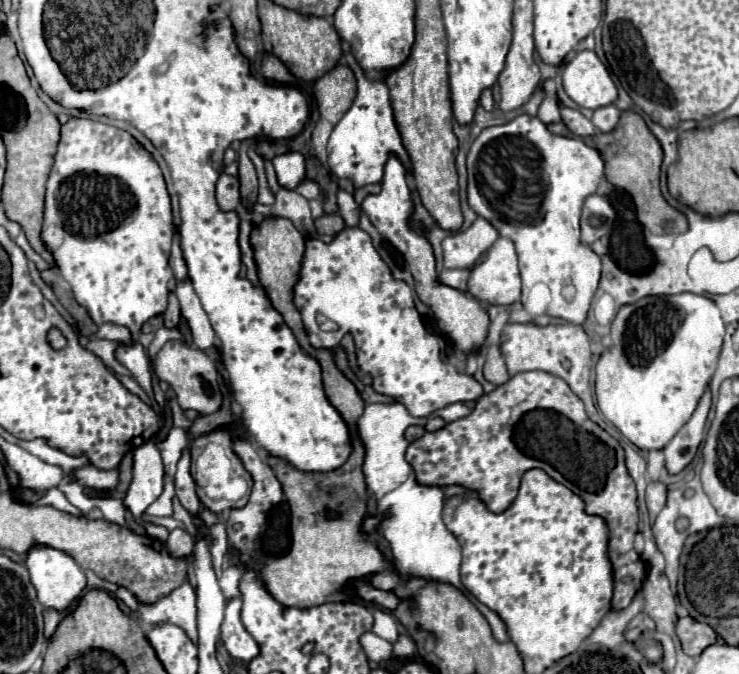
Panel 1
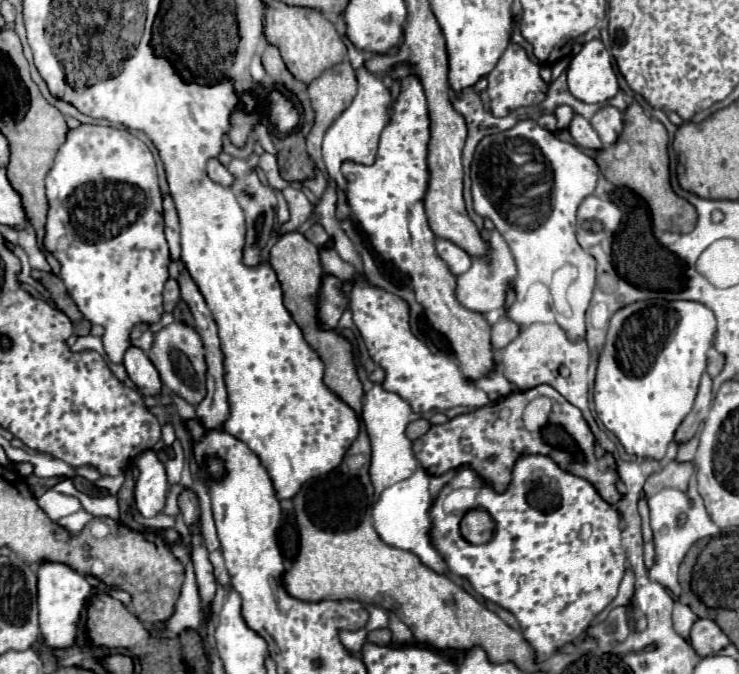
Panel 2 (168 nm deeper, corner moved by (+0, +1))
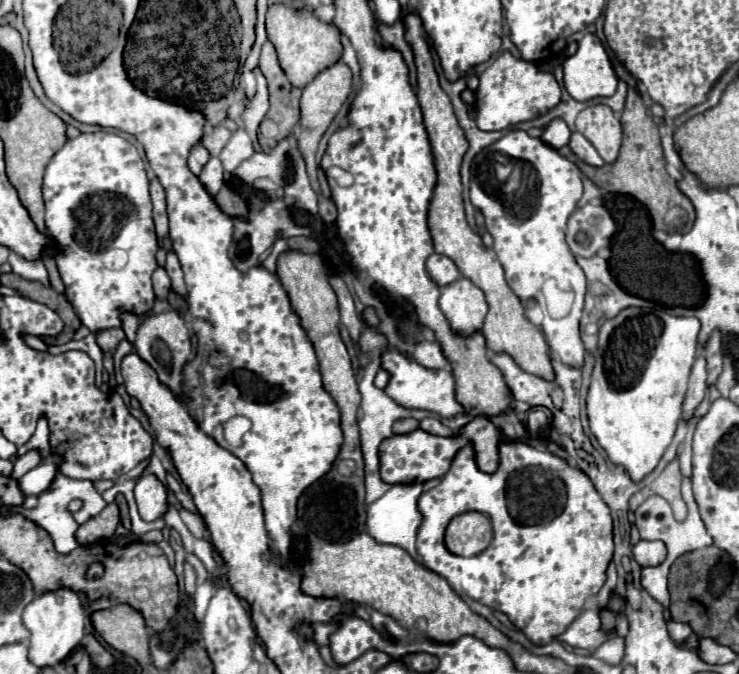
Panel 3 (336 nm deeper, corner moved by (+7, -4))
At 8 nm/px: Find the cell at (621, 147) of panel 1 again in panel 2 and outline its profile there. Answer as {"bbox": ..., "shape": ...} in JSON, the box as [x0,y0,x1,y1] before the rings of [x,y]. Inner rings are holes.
{"bbox":[588,101,696,233],"shape":[[[634,101],[628,105],[628,109],[624,111],[624,131],[618,137],[618,143],[614,143],[608,149],[596,149],[596,151],[588,151],[602,175],[614,183],[614,185],[622,185],[628,187],[632,191],[636,191],[642,199],[646,199],[650,213],[652,213],[652,221],[654,227],[660,231],[674,231],[674,233],[690,233],[696,225],[696,209],[682,197],[678,197],[672,189],[670,189],[670,173],[668,173],[668,135],[666,129],[660,121],[650,119],[642,107]],[[626,143],[630,147],[628,155],[618,159],[616,157],[616,145]]]}

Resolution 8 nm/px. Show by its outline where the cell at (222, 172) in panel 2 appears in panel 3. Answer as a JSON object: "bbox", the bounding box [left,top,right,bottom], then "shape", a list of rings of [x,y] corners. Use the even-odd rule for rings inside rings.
{"bbox":[187,142,209,174],"shape":[[[199,142],[199,144],[195,144],[195,146],[191,148],[191,154],[189,154],[187,164],[189,164],[189,168],[191,168],[193,174],[199,174],[207,160],[209,160],[209,152],[207,152],[207,148]]]}

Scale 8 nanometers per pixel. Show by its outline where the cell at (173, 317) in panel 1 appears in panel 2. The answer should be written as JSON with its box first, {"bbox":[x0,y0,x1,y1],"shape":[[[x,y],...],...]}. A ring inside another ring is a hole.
{"bbox":[164,279,180,313],"shape":[[[168,279],[166,287],[164,287],[164,311],[166,311],[166,313],[172,313],[172,309],[176,307],[178,301],[180,301],[180,287],[178,287],[178,281]]]}

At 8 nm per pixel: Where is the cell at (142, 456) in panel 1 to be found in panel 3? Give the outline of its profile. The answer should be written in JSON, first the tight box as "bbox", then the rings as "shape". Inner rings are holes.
{"bbox":[135,474,169,522],"shape":[[[147,474],[135,484],[135,500],[139,514],[145,522],[153,522],[161,518],[169,504],[167,504],[167,488],[157,480],[157,476]]]}

